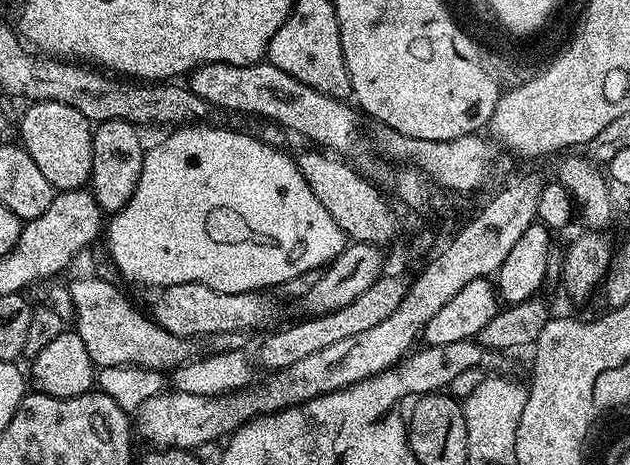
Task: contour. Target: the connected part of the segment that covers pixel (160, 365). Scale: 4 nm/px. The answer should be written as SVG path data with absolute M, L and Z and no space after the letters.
M84 276L67 285L73 299L74 330L86 346L97 369L135 366L149 370L171 370L187 360L213 352L239 352L245 346L245 333L214 334L189 338L162 330L155 320L136 312L131 302L108 280L100 276Z

